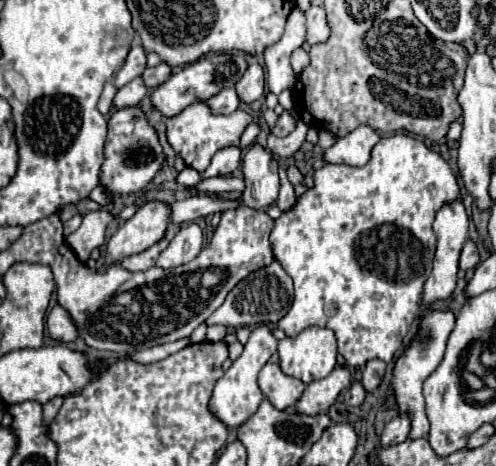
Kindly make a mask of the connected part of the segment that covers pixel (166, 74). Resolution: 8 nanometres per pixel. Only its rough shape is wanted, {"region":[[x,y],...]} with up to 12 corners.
{"region":[[166,62],[146,68],[142,78],[148,88],[160,86],[172,76]]}

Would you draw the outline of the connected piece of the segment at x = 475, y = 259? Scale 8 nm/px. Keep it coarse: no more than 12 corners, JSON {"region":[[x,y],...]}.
{"region":[[466,242],[460,254],[460,268],[472,270],[480,262],[474,242]]}

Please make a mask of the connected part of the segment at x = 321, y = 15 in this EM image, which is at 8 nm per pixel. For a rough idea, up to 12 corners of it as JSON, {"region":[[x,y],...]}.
{"region":[[320,6],[306,12],[306,42],[322,44],[330,28]]}

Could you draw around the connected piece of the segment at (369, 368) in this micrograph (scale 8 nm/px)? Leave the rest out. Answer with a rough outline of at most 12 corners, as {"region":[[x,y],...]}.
{"region":[[370,360],[362,372],[362,386],[374,392],[382,382],[386,364]]}

